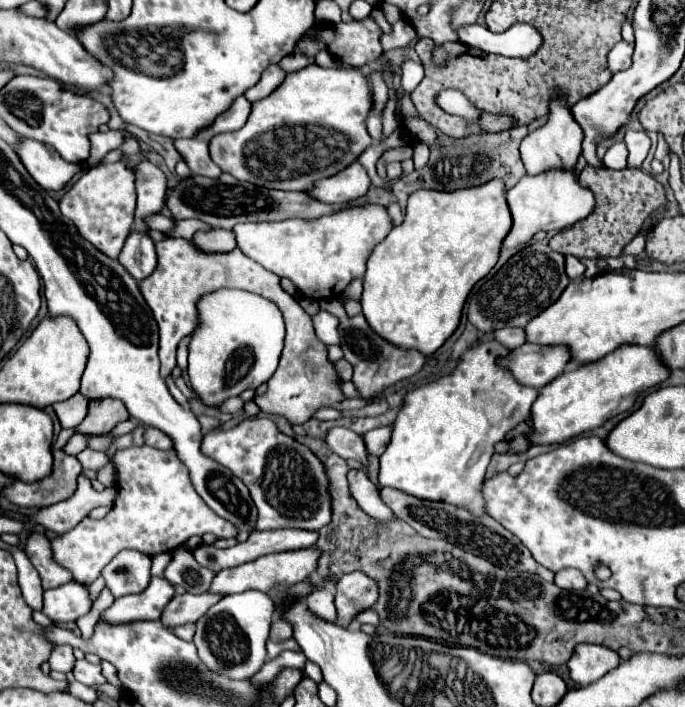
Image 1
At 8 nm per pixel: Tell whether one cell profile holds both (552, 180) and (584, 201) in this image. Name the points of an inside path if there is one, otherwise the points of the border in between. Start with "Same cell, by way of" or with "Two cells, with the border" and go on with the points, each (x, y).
Same cell, by way of (566, 197)

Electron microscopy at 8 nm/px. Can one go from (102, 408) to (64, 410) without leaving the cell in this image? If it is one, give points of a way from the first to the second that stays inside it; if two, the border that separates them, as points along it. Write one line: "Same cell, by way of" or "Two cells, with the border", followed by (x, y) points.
Two cells, with the border (63, 429), (70, 429), (76, 427), (77, 425), (79, 425), (79, 423), (81, 423), (81, 421), (83, 421), (88, 411), (89, 400)

